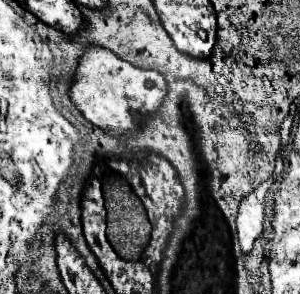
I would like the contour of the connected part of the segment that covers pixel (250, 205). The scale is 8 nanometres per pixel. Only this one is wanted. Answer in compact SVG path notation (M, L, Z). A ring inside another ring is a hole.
M274 179L262 183L240 205L240 211L236 217L236 227L238 227L238 237L240 237L240 245L242 245L244 253L250 253L254 247L254 241L264 233L266 199L268 199L268 191L270 191L272 183L274 183Z

